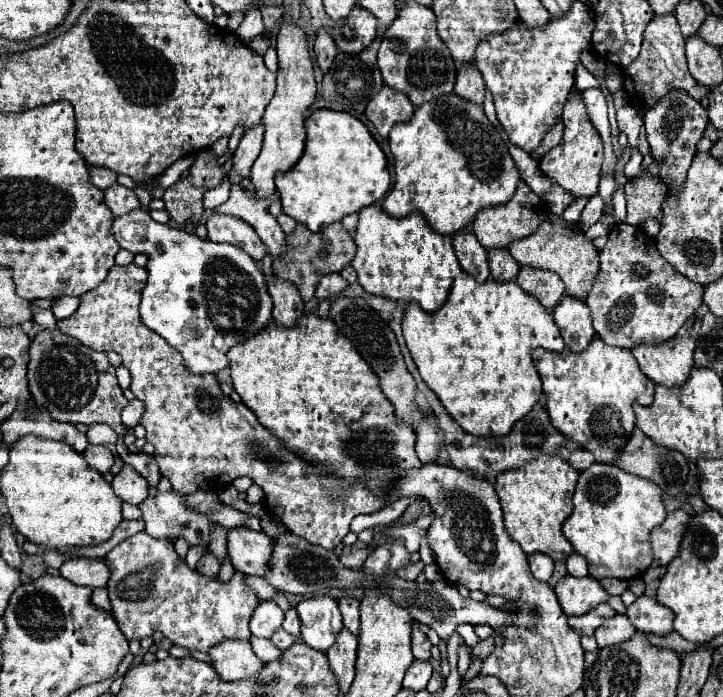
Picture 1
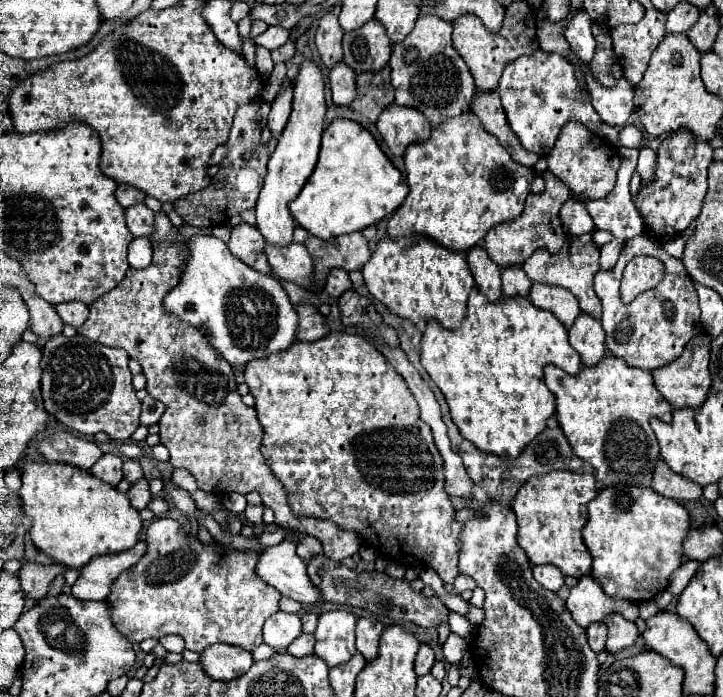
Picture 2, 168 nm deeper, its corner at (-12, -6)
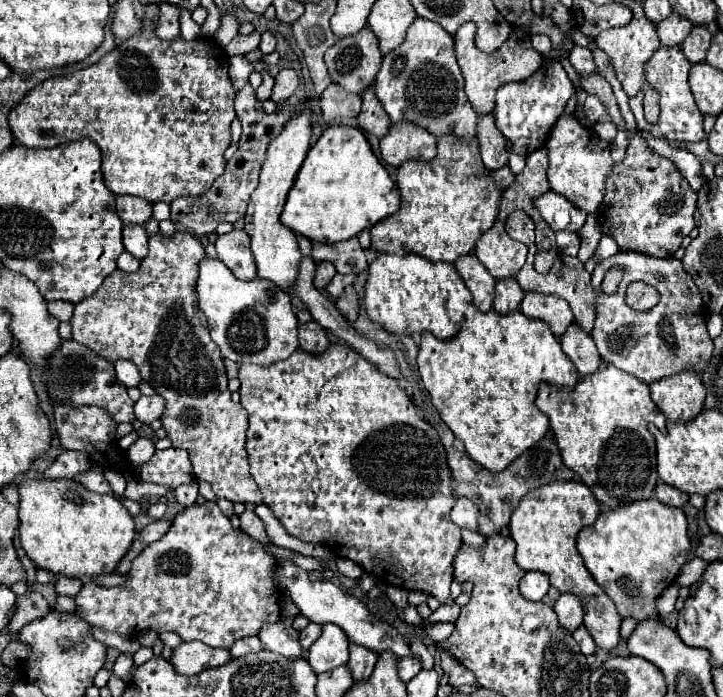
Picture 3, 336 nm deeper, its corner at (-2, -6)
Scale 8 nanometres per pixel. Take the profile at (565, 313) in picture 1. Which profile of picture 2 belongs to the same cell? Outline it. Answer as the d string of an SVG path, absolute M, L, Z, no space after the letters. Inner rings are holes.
M586 313L576 317L574 325L570 327L570 345L580 353L582 363L588 367L596 365L604 357L604 337L606 333L602 329L602 323Z

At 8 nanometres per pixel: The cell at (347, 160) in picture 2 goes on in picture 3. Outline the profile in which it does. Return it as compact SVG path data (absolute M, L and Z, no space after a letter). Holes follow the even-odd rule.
M336 125L328 127L308 151L280 219L296 235L312 241L346 241L394 215L398 207L396 183L372 153L364 133L348 125Z

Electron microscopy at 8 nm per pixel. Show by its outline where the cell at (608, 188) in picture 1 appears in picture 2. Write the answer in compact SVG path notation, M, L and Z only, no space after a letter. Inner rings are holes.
M538 49L530 57L520 57L508 63L498 85L498 93L512 131L518 135L520 143L532 153L546 155L554 147L562 127L570 119L578 119L600 139L608 141L614 147L620 147L618 129L610 127L600 119L600 115L590 105L588 95L580 91L574 67L558 53L546 53Z

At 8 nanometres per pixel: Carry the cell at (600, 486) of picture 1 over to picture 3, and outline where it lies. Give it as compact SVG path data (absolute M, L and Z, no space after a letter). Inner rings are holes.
M658 499L628 503L618 511L602 511L592 527L578 533L578 551L594 581L614 601L622 619L632 617L638 623L656 619L656 599L672 585L688 561L690 539L682 509L666 507Z

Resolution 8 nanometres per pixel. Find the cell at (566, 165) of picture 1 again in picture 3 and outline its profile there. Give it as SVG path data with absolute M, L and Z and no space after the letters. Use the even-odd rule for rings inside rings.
M562 117L554 125L546 147L548 147L548 159L550 159L550 167L548 167L550 189L564 195L578 209L586 213L594 213L602 203L606 175L614 165L610 157L610 143L600 139L592 129L580 125L576 117Z

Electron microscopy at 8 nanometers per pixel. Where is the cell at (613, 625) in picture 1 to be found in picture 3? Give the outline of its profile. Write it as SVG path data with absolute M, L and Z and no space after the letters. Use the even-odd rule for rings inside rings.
M548 483L546 487L530 491L530 495L522 499L518 511L514 511L514 517L510 521L510 537L516 541L516 563L524 571L546 573L550 577L550 585L560 593L578 595L584 607L584 627L594 637L596 647L610 651L620 641L622 617L618 615L614 601L592 579L576 549L576 535L584 527L594 525L598 515L600 503L584 483Z

